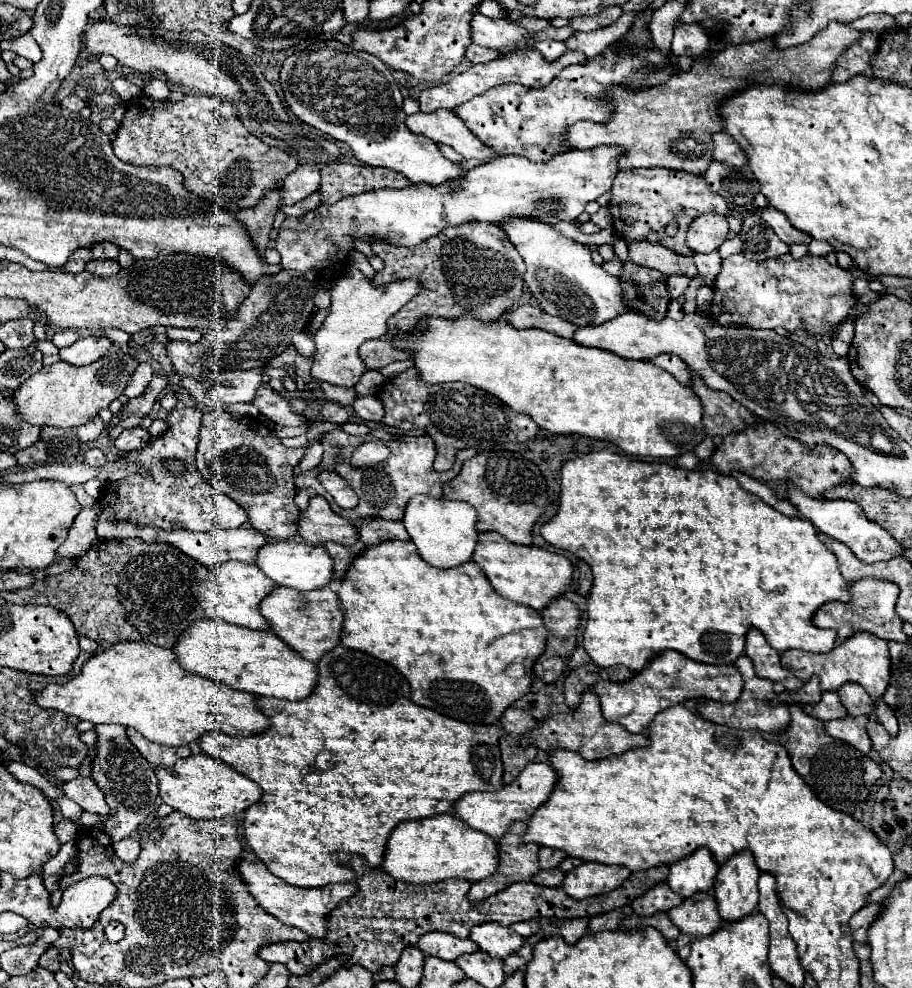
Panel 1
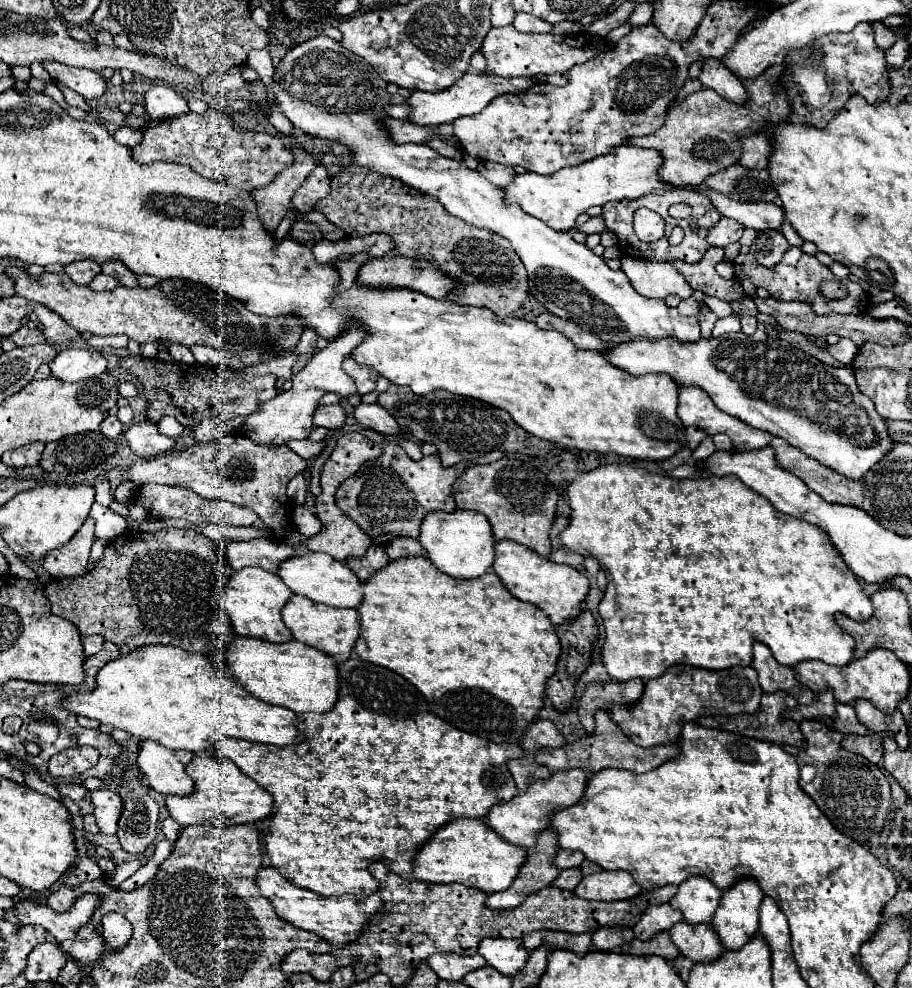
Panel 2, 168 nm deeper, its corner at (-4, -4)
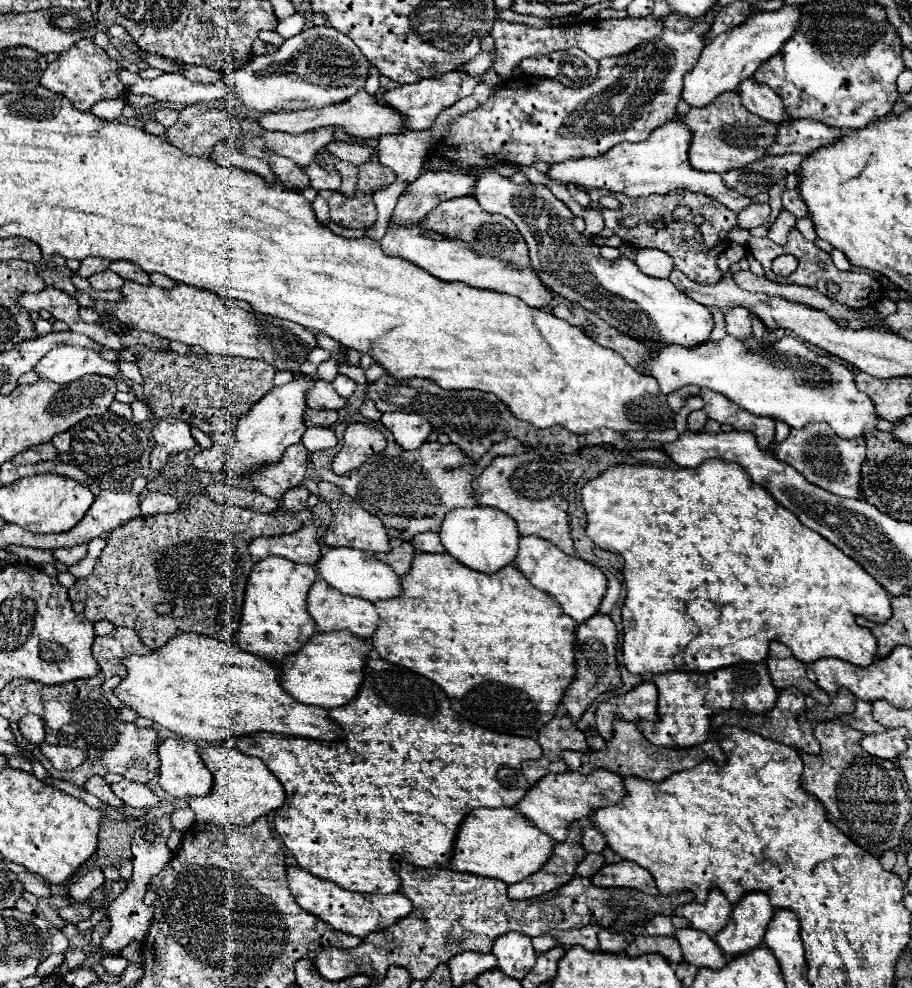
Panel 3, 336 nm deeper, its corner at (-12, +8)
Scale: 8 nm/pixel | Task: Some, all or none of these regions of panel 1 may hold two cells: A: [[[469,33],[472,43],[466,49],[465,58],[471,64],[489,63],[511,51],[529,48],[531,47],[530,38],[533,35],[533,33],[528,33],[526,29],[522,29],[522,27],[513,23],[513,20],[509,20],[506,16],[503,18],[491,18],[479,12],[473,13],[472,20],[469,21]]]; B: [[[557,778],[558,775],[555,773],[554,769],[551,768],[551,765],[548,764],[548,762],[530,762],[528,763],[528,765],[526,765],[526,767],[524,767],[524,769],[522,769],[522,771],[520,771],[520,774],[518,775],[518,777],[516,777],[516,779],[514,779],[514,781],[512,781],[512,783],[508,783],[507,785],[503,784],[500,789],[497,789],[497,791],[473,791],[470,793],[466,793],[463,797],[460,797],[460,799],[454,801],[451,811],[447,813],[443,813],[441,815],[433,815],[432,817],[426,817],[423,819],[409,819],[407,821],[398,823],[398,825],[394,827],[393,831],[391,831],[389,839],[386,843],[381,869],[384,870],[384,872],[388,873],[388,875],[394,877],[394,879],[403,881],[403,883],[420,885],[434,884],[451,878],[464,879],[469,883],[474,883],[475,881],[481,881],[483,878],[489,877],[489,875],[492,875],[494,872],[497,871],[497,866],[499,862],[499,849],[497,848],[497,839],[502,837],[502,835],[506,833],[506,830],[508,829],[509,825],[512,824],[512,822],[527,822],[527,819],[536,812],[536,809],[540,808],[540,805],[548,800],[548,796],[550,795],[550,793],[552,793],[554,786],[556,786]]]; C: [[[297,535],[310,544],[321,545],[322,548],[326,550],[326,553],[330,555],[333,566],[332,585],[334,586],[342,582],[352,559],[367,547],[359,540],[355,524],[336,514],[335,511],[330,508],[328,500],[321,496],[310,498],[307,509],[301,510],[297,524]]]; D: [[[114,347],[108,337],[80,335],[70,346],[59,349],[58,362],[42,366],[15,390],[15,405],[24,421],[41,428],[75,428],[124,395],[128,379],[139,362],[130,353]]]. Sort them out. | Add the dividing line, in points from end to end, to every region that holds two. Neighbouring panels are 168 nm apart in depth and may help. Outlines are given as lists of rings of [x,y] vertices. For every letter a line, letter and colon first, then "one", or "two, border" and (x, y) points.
A: two, border (472, 43), (494, 48), (501, 55)
B: two, border (448, 812), (473, 828), (479, 829), (496, 839)
C: two, border (358, 540), (351, 545), (344, 545), (332, 540), (326, 541), (321, 545)
D: two, border (114, 348), (88, 364), (76, 365), (60, 360)

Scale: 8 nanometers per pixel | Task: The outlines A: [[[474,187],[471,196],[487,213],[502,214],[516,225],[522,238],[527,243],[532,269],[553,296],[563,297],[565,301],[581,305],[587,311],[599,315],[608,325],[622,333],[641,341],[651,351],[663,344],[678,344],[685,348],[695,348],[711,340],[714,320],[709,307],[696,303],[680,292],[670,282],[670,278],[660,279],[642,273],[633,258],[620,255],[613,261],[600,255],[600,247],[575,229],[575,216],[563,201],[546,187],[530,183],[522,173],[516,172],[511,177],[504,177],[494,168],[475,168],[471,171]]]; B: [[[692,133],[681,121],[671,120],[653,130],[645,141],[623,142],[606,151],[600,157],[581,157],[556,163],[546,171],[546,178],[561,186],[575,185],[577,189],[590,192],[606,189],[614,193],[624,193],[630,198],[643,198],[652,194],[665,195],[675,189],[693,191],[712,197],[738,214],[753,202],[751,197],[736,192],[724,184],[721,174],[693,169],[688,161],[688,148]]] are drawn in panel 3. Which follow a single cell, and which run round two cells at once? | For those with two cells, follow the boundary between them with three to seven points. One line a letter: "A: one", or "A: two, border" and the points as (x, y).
A: one
B: one

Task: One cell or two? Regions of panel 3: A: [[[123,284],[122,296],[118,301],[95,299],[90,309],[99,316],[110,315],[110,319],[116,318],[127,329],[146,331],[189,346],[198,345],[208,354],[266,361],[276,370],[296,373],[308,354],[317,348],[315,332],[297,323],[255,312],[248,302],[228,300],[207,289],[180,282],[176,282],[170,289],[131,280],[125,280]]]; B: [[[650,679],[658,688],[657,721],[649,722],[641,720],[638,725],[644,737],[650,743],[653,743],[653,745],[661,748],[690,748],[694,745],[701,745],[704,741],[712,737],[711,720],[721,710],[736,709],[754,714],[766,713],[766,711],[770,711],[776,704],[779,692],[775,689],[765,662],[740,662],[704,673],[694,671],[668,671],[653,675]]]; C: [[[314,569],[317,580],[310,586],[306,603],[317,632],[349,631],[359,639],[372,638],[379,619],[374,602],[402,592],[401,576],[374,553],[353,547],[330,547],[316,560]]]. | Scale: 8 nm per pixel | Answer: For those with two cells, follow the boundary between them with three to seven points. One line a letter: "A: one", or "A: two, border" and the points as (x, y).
A: one
B: one
C: two, border (317, 579), (321, 578), (342, 593), (361, 596), (373, 602)

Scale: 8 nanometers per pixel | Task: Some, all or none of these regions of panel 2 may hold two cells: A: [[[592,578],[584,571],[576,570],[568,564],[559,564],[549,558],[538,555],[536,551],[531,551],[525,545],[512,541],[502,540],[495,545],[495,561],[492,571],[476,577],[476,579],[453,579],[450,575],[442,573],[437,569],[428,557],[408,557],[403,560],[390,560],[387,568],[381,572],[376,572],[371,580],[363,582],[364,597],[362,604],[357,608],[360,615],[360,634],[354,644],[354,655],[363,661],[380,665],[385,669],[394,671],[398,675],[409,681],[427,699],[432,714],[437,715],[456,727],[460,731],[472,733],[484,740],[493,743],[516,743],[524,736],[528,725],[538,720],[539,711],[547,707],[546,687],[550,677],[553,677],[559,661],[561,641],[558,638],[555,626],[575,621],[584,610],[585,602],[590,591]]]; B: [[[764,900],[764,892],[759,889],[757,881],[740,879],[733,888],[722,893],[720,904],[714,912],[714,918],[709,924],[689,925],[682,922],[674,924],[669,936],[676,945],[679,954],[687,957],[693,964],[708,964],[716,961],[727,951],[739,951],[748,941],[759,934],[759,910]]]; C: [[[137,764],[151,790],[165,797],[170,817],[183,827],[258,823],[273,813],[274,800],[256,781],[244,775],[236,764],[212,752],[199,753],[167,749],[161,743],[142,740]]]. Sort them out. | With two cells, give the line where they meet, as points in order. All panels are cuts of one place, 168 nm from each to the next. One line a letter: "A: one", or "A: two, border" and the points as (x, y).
A: two, border (492, 570), (517, 598), (538, 606), (554, 626)
B: two, border (709, 923), (717, 936), (725, 949)
C: two, border (196, 755), (184, 767), (193, 781), (193, 790), (184, 796), (165, 797)

